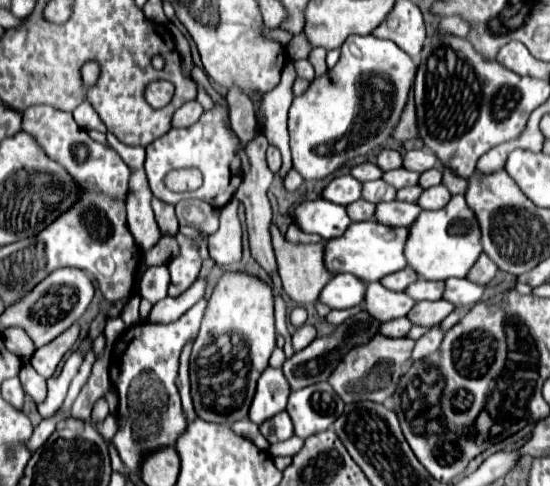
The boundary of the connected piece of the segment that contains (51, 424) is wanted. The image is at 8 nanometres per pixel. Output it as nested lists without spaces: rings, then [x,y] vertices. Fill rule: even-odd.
[[[69,413],[59,415],[59,417],[51,417],[51,419],[43,419],[43,421],[34,428],[31,439],[29,439],[29,451],[33,453],[33,451],[37,451],[43,443],[46,443],[49,435],[55,431],[55,425],[57,425],[61,419],[65,419],[67,415],[69,415]]]

